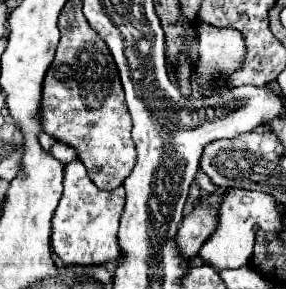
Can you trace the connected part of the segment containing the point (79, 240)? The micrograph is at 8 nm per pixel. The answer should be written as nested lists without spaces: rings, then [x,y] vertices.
[[[55,142],[51,146],[51,154],[63,164],[68,164],[64,169],[63,202],[59,202],[53,216],[53,252],[67,266],[117,262],[117,258],[121,258],[121,248],[117,246],[117,226],[125,206],[125,188],[119,186],[111,192],[99,190],[87,176],[83,163],[79,159],[71,162],[77,158],[77,152],[69,144]]]

